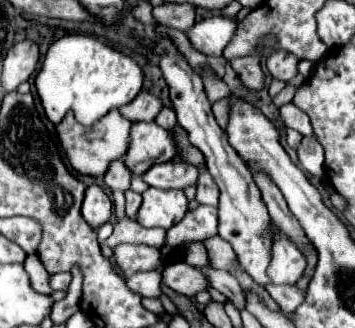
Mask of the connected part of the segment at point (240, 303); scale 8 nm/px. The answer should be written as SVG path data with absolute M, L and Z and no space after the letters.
M201 266L197 270L211 282L211 286L215 290L219 290L221 294L225 294L227 300L231 300L235 304L235 308L243 308L245 306L245 296L243 296L243 290L241 290L237 278L233 278L225 270L215 270L211 266Z

